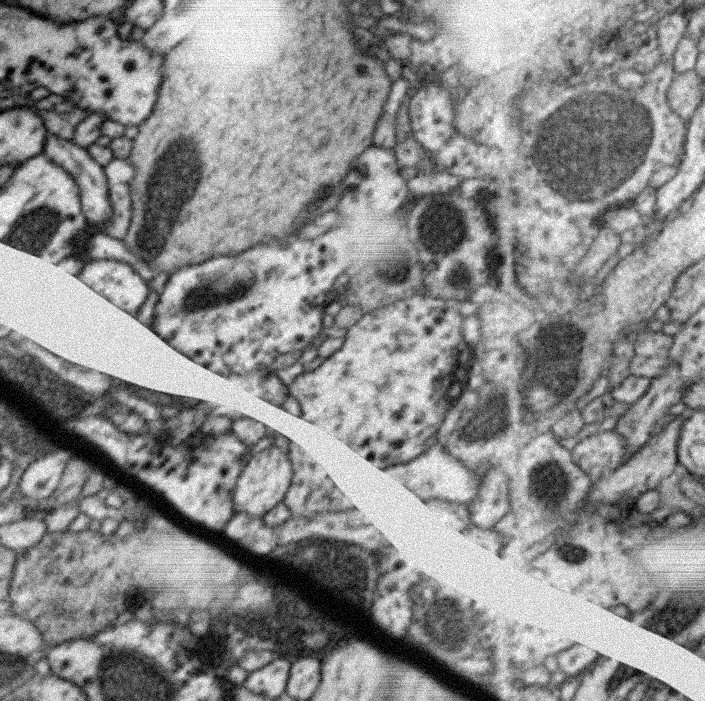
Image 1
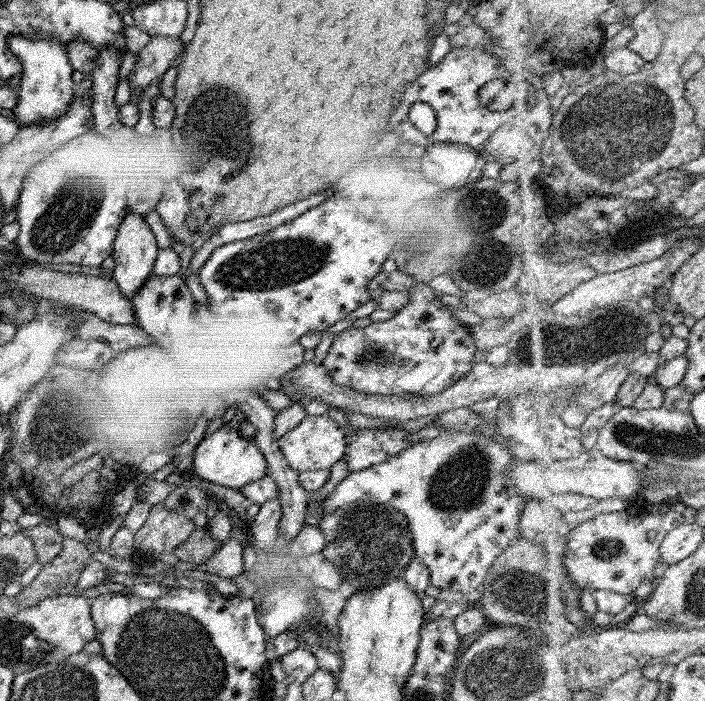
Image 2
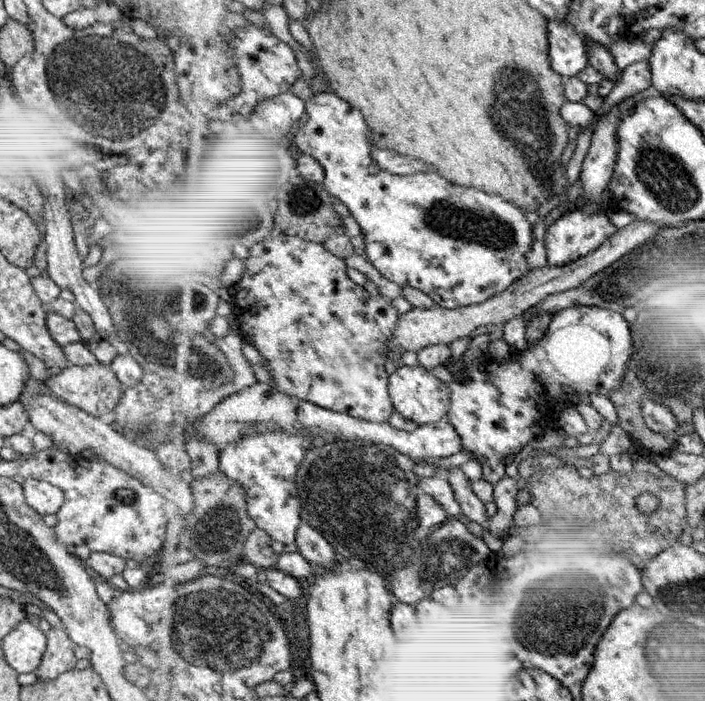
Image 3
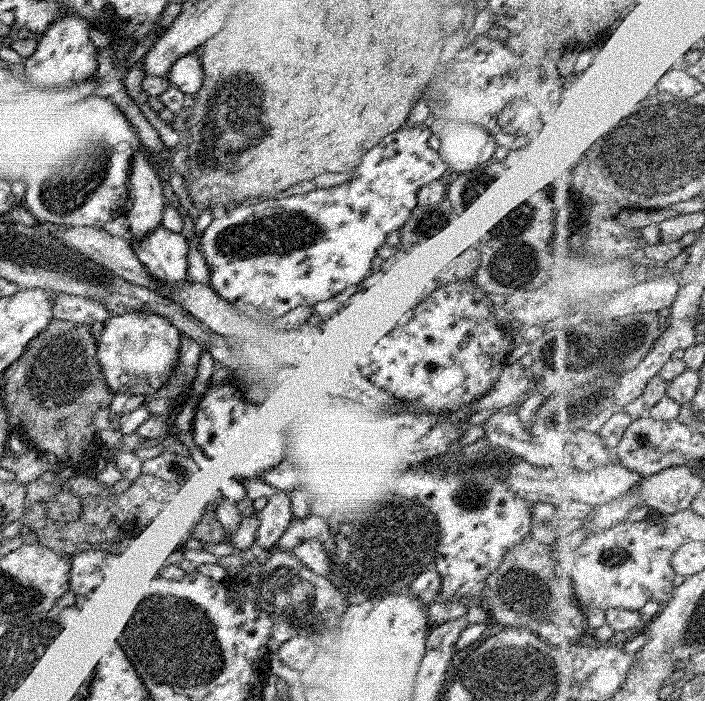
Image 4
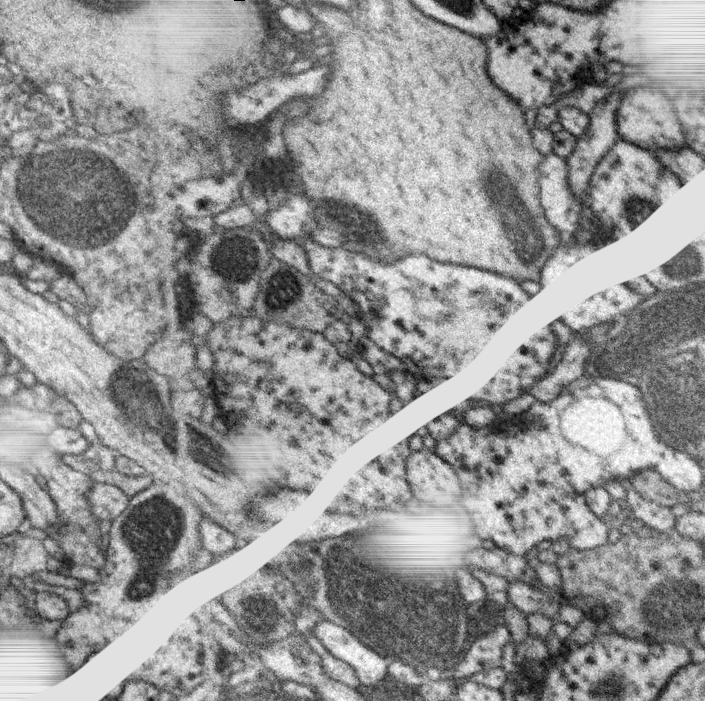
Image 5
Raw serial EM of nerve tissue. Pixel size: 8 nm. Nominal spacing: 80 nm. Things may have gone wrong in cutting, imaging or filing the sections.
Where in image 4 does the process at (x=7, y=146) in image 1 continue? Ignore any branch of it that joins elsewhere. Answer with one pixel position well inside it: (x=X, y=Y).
(x=65, y=57)

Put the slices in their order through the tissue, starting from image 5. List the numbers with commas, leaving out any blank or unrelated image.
5, 1, 3, 4, 2

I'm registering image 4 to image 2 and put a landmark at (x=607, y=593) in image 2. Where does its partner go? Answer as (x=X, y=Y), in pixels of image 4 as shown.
(x=616, y=605)

